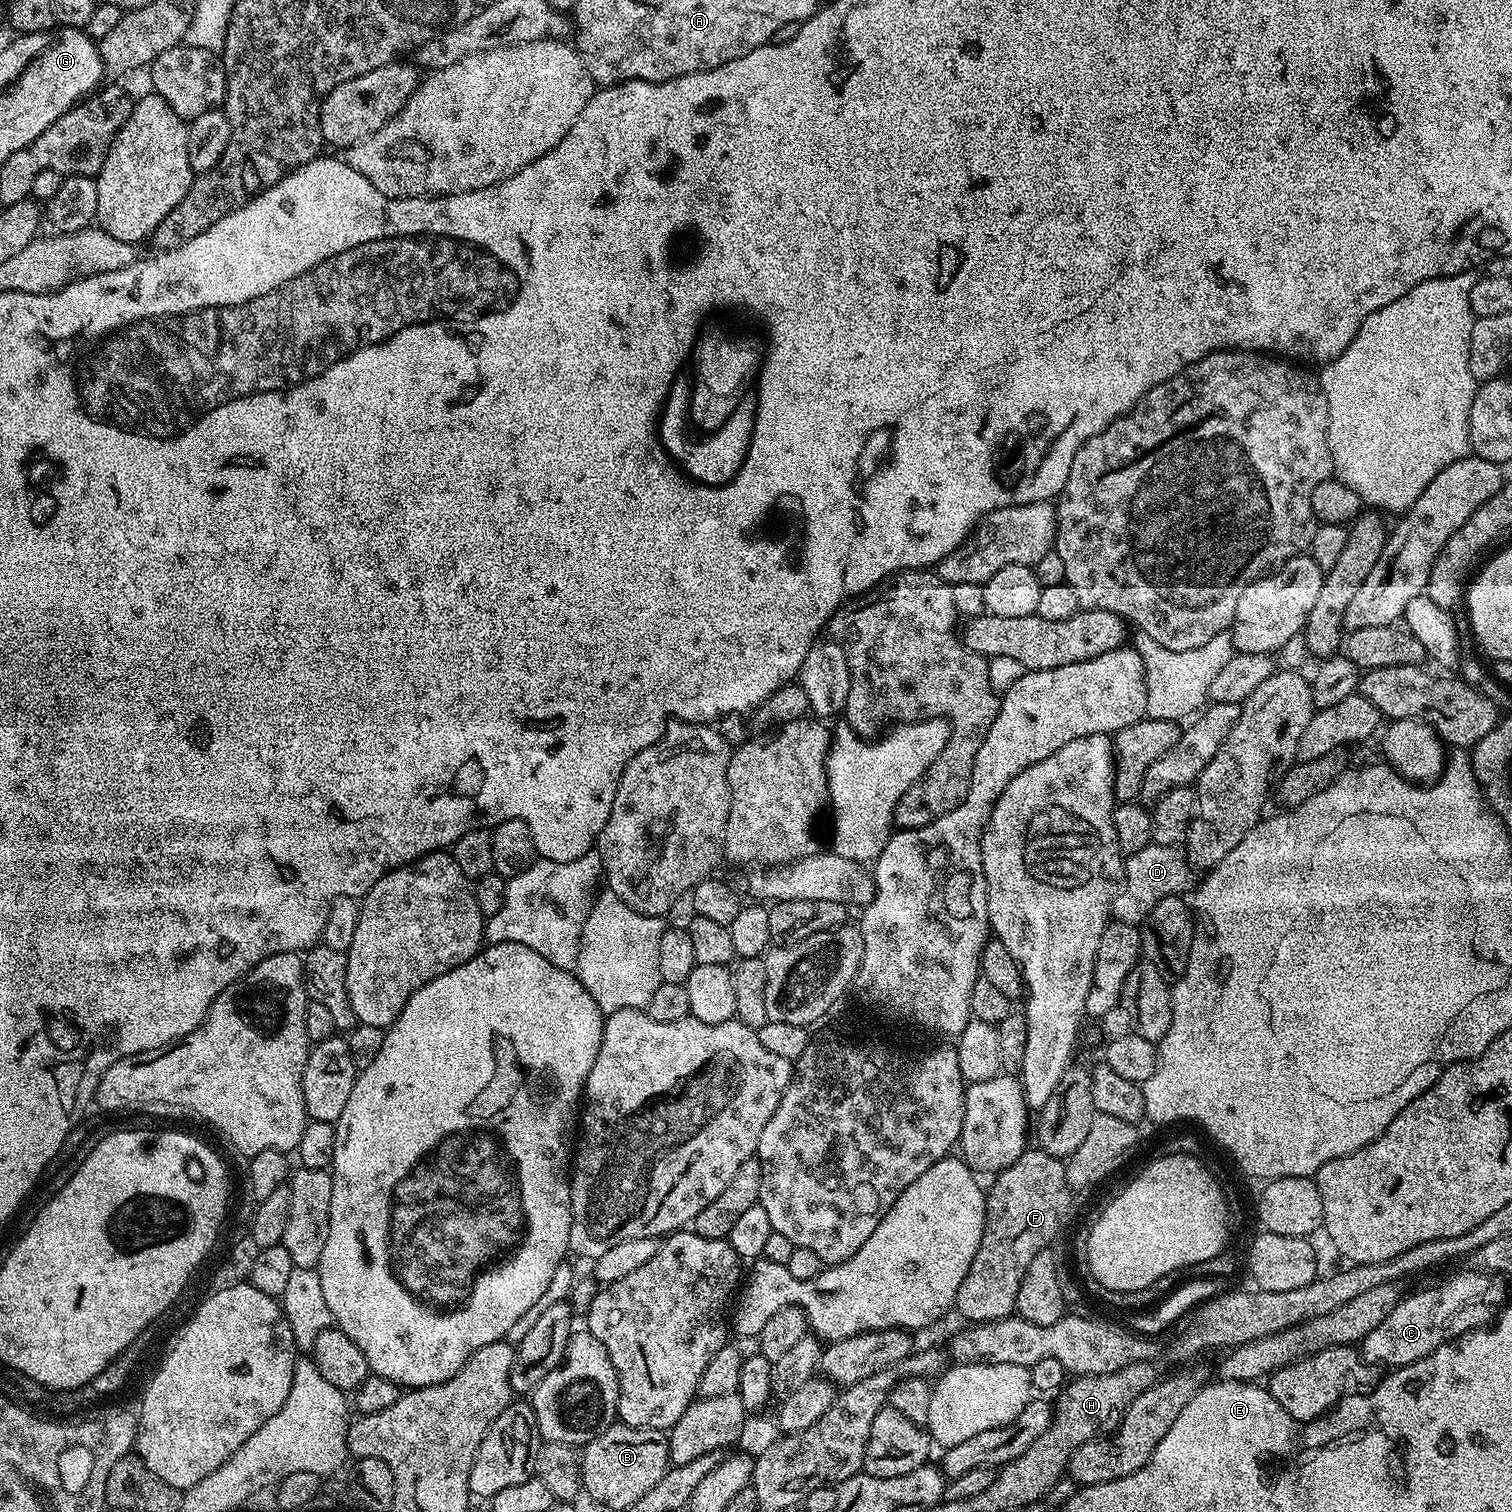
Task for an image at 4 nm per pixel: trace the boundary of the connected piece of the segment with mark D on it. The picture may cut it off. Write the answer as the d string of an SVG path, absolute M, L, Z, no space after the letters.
M1155 842L1146 845L1142 850L1138 850L1138 854L1129 856L1124 861L1124 883L1120 885L1120 893L1112 903L1111 919L1137 926L1143 925L1150 910L1154 910L1154 906L1162 902L1162 898L1187 893L1192 875L1194 869L1189 864L1183 847Z

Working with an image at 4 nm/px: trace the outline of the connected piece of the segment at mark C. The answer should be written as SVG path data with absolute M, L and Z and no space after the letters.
M1483 1270L1472 1271L1476 1272L1460 1272L1450 1277L1445 1284L1436 1284L1433 1288L1424 1288L1413 1296L1405 1295L1401 1298L1394 1310L1390 1310L1390 1314L1386 1314L1386 1318L1382 1318L1382 1322L1378 1322L1378 1326L1374 1326L1374 1330L1364 1336L1364 1359L1369 1364L1383 1366L1388 1370L1403 1368L1406 1364L1426 1358L1426 1354L1447 1340L1455 1340L1458 1330L1475 1330L1487 1325L1505 1303L1505 1281Z

